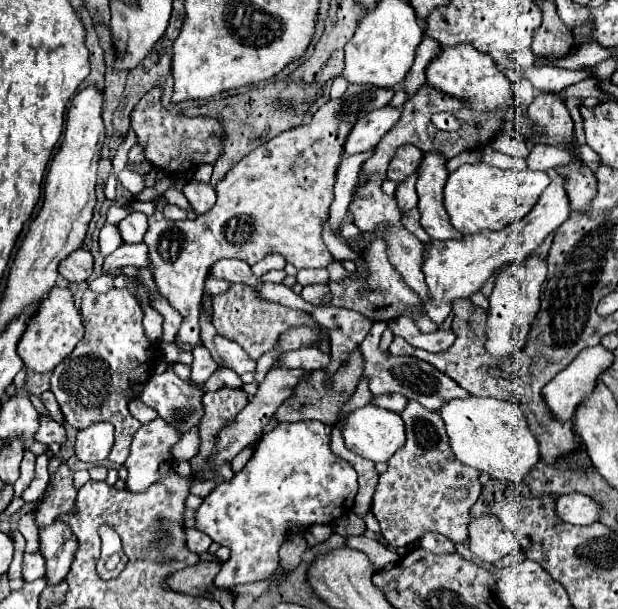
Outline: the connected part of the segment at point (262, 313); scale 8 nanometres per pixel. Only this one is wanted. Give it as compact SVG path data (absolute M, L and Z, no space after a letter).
M232 284L230 290L226 294L214 296L214 316L212 316L212 324L216 328L216 332L232 342L239 344L246 352L252 353L251 358L258 360L264 353L273 349L280 336L284 332L288 332L294 326L310 326L310 328L318 328L320 324L304 310L298 308L286 308L280 304L268 304L264 300L260 300L252 288L248 288L246 284Z

